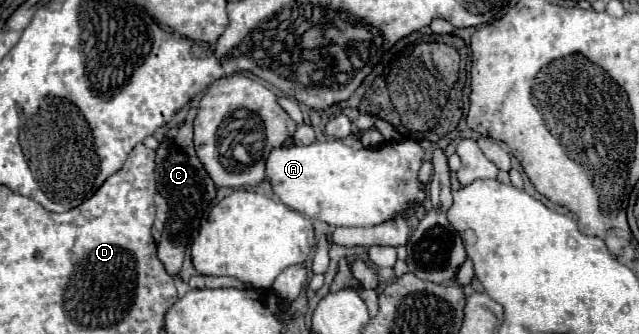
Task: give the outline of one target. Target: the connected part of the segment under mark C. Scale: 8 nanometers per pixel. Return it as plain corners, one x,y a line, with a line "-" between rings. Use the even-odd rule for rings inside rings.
195,109
189,111
187,119
179,127
171,127
163,141
161,147
157,149
157,191
167,199
169,203
169,217
165,221
163,235
159,239
159,259
165,263
167,273
173,277
181,271
185,251
191,245
193,237
199,231
199,221
213,201
217,189
209,175
205,175
205,169
201,167
201,161
195,155
193,149
193,119
195,119

